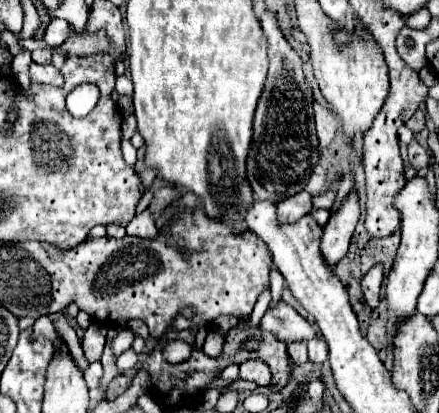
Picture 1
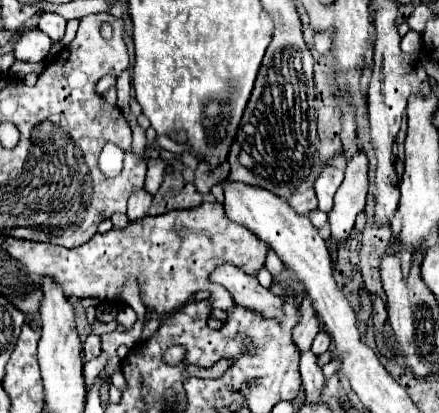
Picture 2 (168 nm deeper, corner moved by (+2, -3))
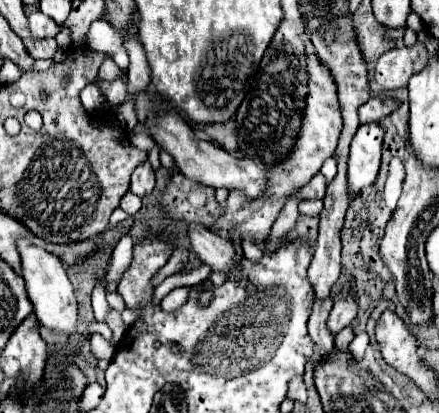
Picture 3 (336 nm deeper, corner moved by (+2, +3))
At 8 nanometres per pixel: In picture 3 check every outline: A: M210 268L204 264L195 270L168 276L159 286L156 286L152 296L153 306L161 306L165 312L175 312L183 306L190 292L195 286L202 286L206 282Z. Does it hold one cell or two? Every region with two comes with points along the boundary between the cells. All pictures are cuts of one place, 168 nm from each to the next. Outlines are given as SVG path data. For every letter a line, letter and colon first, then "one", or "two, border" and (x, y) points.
A: two, border (192, 287), (189, 285), (174, 287), (159, 304)

